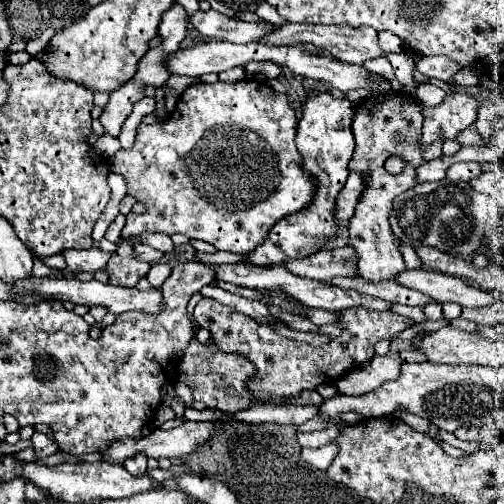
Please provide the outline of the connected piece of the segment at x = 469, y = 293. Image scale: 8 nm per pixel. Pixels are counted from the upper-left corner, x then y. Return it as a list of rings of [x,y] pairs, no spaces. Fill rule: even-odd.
[[[404,270],[398,274],[396,282],[402,286],[408,286],[412,290],[418,290],[422,294],[428,294],[436,302],[456,302],[464,308],[482,308],[500,302],[500,296],[494,292],[484,292],[474,286],[468,286],[462,278],[442,274],[436,270]]]

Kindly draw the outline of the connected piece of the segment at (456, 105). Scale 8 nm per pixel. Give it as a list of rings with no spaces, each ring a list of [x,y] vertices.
[[[448,94],[440,106],[430,108],[424,106],[422,102],[418,102],[422,108],[422,116],[424,116],[424,126],[422,126],[422,142],[434,142],[438,138],[442,140],[454,140],[458,136],[460,130],[472,126],[476,122],[476,110],[478,110],[478,100],[474,96],[468,94]]]

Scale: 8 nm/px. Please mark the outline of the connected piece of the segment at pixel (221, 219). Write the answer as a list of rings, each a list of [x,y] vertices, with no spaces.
[[[256,80],[234,84],[198,82],[180,96],[176,106],[180,108],[168,118],[152,126],[140,124],[134,146],[130,150],[120,148],[110,156],[110,172],[122,174],[128,194],[146,206],[144,214],[126,216],[124,238],[144,232],[164,232],[168,236],[180,232],[188,238],[210,242],[216,250],[244,254],[262,244],[278,220],[310,206],[316,182],[302,168],[302,156],[294,144],[298,118],[288,106],[286,94],[274,92],[268,84]]]

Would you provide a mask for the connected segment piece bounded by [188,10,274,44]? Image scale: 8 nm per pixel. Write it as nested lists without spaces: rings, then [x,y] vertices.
[[[198,10],[188,20],[194,26],[194,30],[198,34],[202,34],[204,38],[228,40],[228,42],[236,42],[236,44],[254,42],[254,40],[266,36],[268,32],[272,32],[272,28],[274,28],[272,24],[266,24],[266,22],[256,24],[256,22],[242,22],[242,20],[226,18],[214,10],[208,10],[208,12]]]

